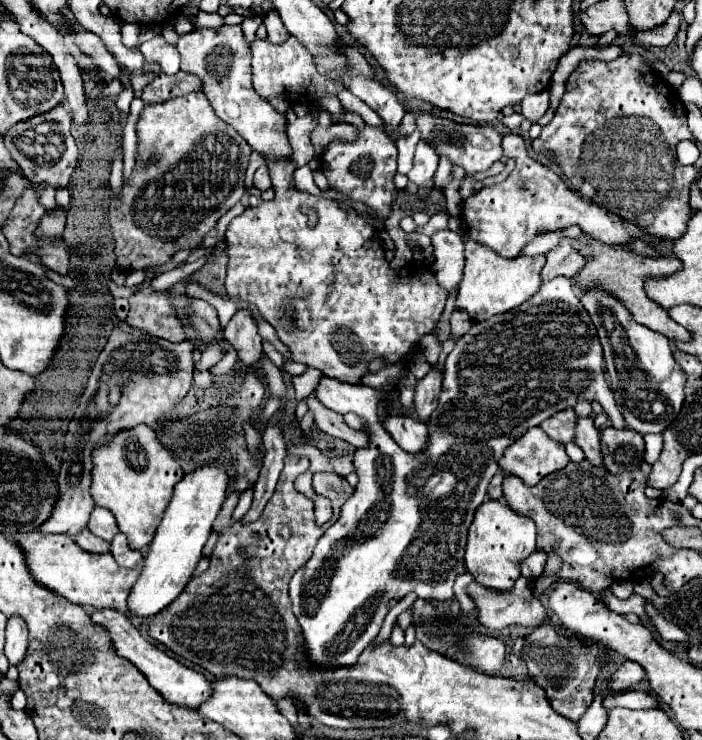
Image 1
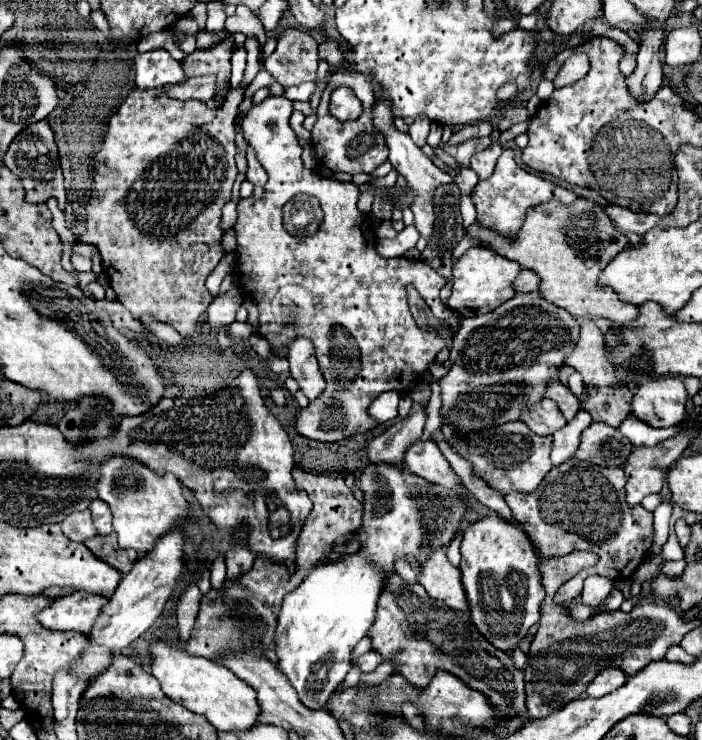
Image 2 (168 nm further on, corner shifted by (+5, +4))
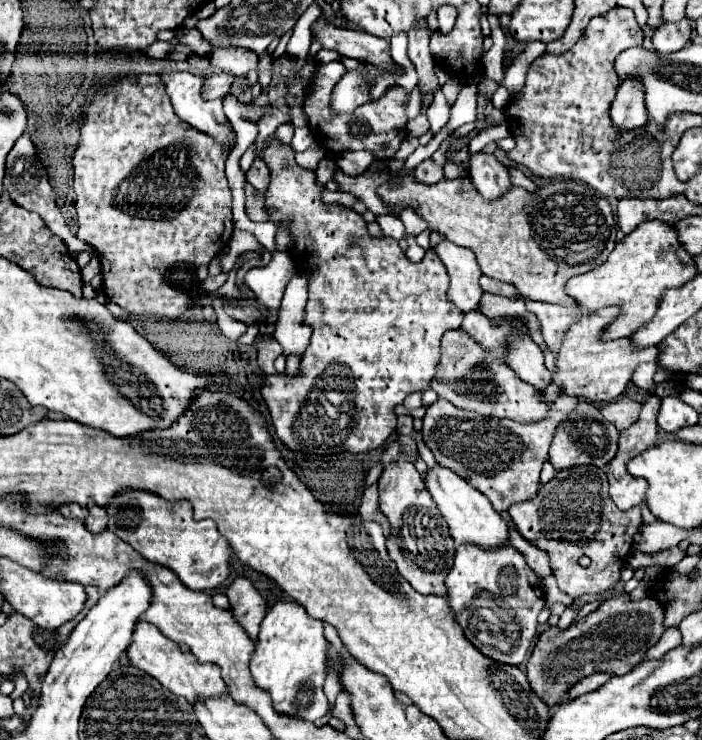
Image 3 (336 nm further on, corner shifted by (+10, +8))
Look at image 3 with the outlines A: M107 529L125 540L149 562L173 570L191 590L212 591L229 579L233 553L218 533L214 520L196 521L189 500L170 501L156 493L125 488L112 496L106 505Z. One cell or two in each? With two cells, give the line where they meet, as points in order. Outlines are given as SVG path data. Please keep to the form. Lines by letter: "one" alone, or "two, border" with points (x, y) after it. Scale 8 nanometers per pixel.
A: one

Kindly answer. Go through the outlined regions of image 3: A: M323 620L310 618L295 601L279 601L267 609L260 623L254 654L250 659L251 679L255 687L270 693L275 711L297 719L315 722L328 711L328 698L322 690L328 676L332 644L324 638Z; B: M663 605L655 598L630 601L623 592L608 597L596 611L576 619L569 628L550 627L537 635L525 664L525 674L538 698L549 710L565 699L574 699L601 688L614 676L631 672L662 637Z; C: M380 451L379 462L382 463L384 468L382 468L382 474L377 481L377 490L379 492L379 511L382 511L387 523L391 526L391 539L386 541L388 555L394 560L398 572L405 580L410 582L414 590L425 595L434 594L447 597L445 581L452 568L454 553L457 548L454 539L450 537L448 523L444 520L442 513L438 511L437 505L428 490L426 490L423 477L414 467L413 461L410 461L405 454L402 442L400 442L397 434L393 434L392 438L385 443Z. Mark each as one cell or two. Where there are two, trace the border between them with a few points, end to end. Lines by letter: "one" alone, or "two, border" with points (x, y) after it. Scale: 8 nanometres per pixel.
A: one
B: two, border (611, 675), (606, 672), (596, 672), (580, 679), (567, 691), (567, 698)
C: one

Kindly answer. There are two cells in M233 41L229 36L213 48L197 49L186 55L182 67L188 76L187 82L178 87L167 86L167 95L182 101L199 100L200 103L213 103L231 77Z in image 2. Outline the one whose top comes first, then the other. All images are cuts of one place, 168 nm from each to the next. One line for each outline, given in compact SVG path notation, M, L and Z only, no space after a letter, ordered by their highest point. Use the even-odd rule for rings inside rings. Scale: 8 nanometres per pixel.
M231 36L224 42L216 44L207 50L195 50L192 54L186 55L182 62L183 71L188 77L212 75L218 81L218 93L222 92L226 81L231 77L231 58L234 52Z
M204 75L188 77L187 82L178 87L167 86L166 92L170 98L182 101L199 100L200 103L213 103L217 98L218 81L216 76Z

